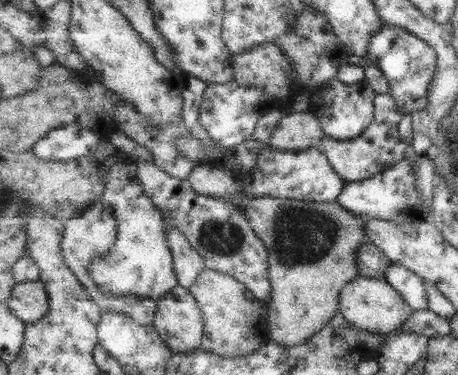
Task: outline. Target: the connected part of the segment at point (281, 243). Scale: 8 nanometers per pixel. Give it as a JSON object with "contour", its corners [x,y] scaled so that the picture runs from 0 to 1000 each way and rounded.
{"contour":[[[459,437],[432,440],[408,477],[428,515],[522,549],[587,664],[596,757],[583,816],[587,901],[633,931],[668,917],[712,875],[742,827],[745,773],[784,736],[779,667],[808,648],[795,573],[777,573],[736,539],[537,528],[517,472]]]}

